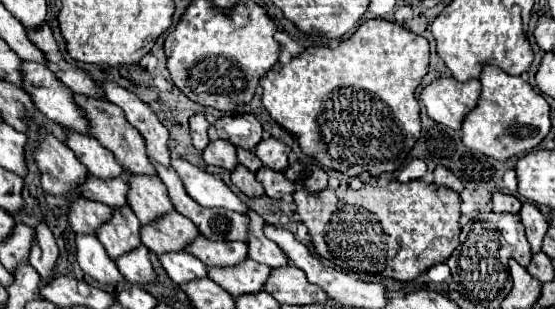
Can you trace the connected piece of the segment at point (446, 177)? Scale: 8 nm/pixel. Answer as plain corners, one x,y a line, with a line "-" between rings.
435,167
435,171
433,171
433,177
435,177
435,183
437,185
443,185
443,187
449,187
449,189
453,189
453,191
457,191
457,193
461,193
465,187
463,187
463,183
449,171
449,169
443,169
443,167

